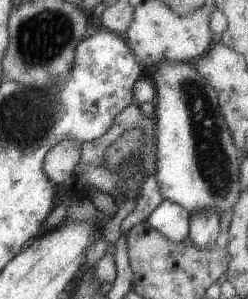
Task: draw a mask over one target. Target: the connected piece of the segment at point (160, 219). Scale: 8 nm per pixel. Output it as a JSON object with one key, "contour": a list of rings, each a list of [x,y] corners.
{"contour":[[[163,199],[147,216],[146,220],[171,242],[179,242],[188,234],[189,215],[176,202]]]}

